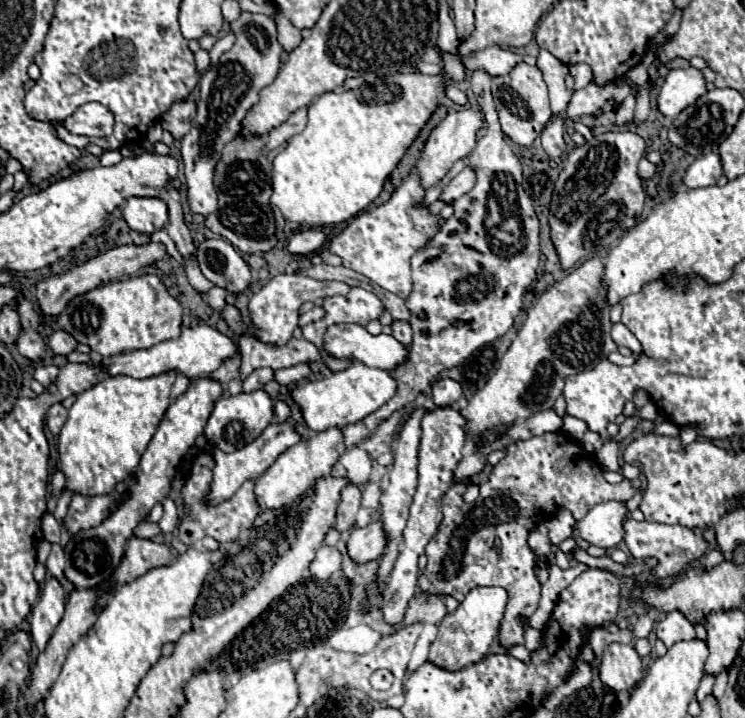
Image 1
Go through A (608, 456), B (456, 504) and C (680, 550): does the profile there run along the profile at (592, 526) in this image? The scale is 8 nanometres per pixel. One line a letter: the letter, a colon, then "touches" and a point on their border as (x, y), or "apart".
A: apart
B: touches (597, 504)
C: touches (624, 529)

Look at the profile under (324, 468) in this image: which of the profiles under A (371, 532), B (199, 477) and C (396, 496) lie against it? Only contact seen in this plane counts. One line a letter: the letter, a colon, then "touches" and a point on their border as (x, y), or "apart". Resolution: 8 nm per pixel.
A: apart
B: touches (255, 496)
C: apart

